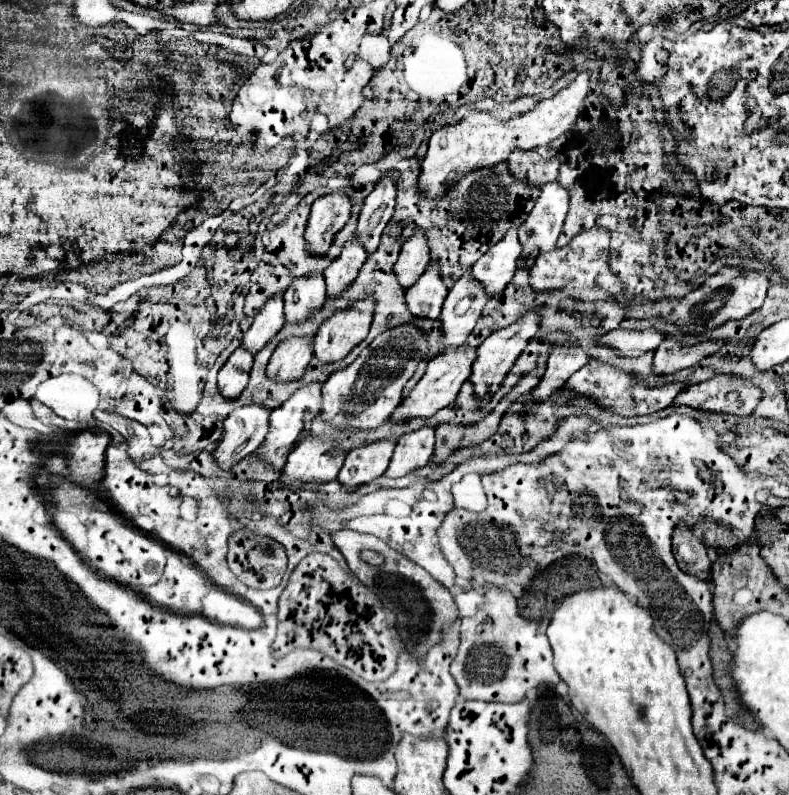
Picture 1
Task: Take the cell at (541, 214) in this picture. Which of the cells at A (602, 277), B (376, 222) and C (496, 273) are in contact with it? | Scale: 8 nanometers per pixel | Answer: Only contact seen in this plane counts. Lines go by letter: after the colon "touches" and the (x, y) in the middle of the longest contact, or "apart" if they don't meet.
A: touches (547, 251)
B: apart
C: touches (520, 242)

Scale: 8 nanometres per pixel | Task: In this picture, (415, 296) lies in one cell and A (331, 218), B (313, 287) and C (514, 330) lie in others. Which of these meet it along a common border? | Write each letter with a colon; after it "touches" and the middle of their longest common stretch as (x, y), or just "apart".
A: apart
B: apart
C: apart

